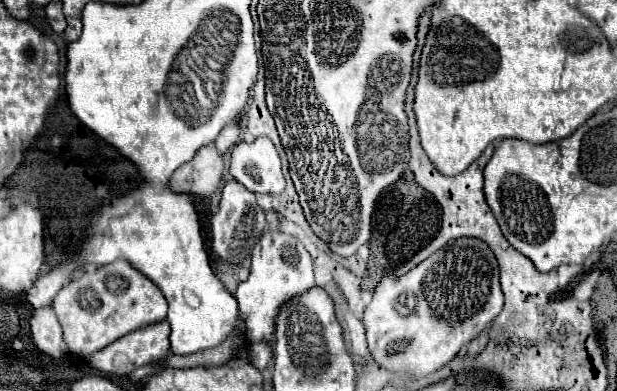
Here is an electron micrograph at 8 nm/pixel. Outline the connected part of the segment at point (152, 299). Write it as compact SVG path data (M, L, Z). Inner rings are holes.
M115 261L73 279L55 295L53 309L63 327L63 341L69 351L85 359L119 337L161 323L167 317L167 301L163 293L141 271L129 265L129 261ZM109 309L115 309L115 313Z

